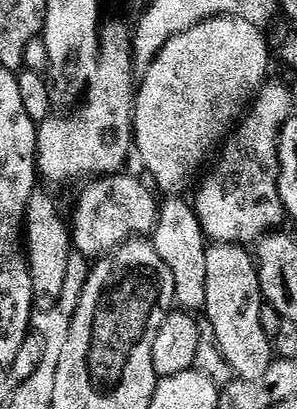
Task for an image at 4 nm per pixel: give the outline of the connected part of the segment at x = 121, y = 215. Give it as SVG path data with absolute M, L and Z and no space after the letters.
M125 174L102 175L82 186L86 187L73 207L71 247L84 259L96 260L121 247L128 239L148 236L157 224L158 196L148 186L145 188L135 176Z

